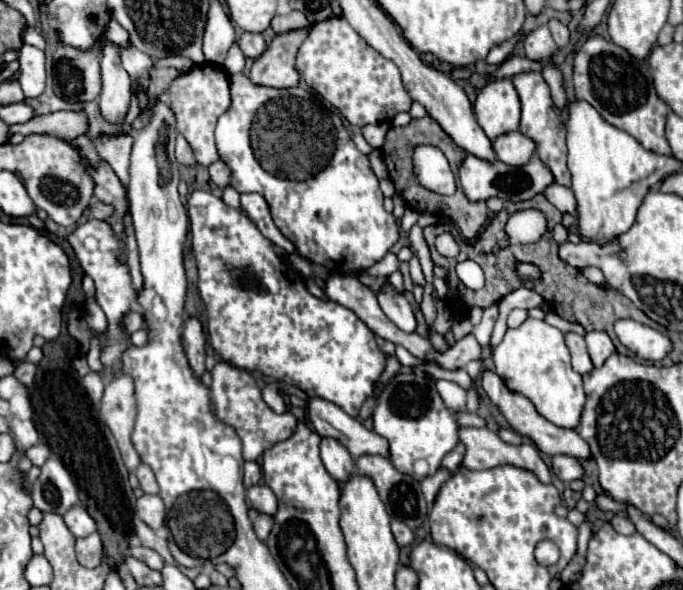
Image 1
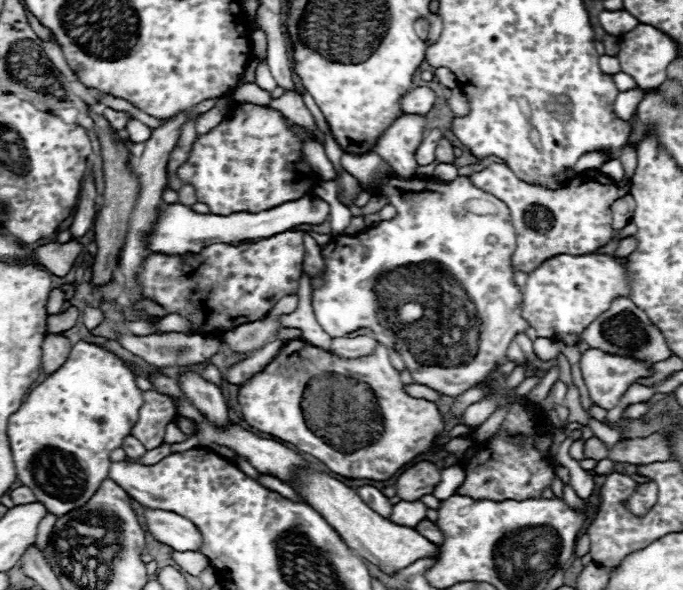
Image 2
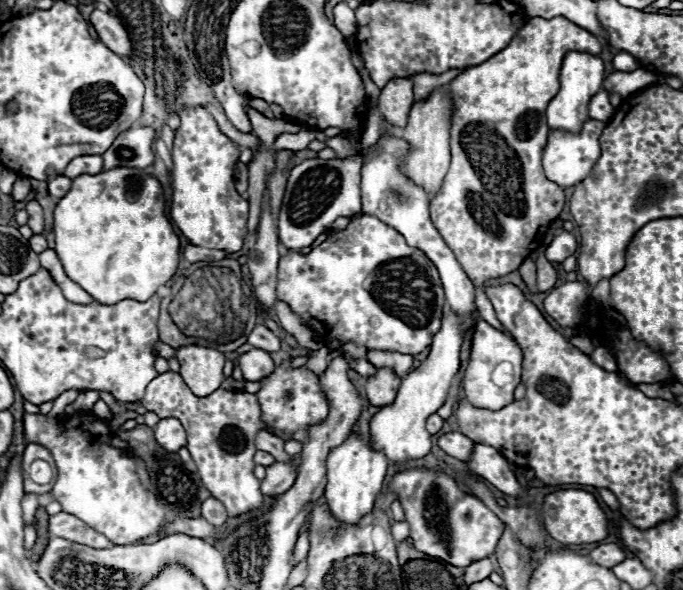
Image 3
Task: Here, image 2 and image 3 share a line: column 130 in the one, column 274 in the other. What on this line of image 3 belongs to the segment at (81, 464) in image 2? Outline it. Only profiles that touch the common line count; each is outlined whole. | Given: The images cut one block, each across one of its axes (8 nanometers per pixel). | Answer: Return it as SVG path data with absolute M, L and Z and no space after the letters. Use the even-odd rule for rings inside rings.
M282 362L270 376L262 380L260 392L256 392L260 406L262 406L262 418L272 428L282 432L282 440L306 440L306 430L312 424L322 422L328 416L328 400L324 398L320 390L318 376L312 374L308 368L290 368L290 362Z

